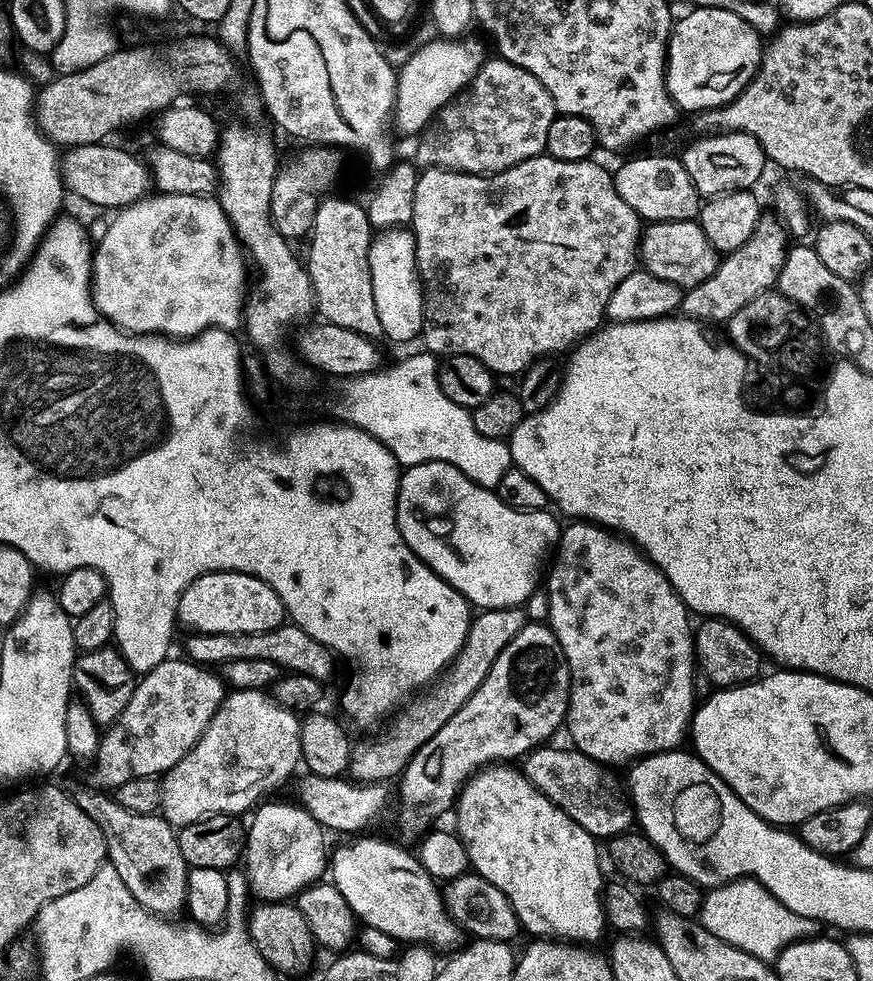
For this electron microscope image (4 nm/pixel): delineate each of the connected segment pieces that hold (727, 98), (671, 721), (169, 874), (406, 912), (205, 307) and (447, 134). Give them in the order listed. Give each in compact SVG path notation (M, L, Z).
M693 7L691 11L673 23L672 33L668 39L664 81L677 109L684 111L685 108L686 111L692 112L691 114L699 114L707 112L709 108L721 108L723 104L730 103L752 81L760 65L762 37L729 8Z
M568 522L563 525L560 543L554 549L554 559L546 576L546 587L550 594L550 614L547 623L562 646L562 654L570 666L572 689L568 703L566 733L573 740L574 748L582 754L605 766L624 764L628 766L641 756L652 756L656 752L671 752L685 743L690 732L692 713L694 711L694 695L692 678L694 673L694 624L688 621L690 609L684 605L684 599L674 590L674 586L666 578L666 574L658 565L652 563L631 540L610 528L601 528L591 522Z
M76 784L71 785L70 791L74 802L78 802L94 826L102 830L108 851L107 863L111 864L112 871L122 877L122 882L126 882L126 890L134 894L146 911L165 918L179 917L176 915L183 913L188 903L190 865L182 858L177 829L163 815L138 814L134 810L126 810L126 806L117 802L115 795L99 787L91 787Z
M360 834L349 844L344 844L330 856L330 880L338 890L342 890L342 898L350 902L350 910L361 925L382 930L382 934L390 934L397 942L407 942L412 946L431 946L433 949L455 949L462 937L462 929L452 915L446 910L444 898L437 881L420 865L419 859L412 856L404 848L399 848L392 840L379 840L372 834Z
M160 192L159 194L150 194L128 208L119 209L113 216L116 217L109 222L108 229L105 230L100 244L98 240L98 243L95 245L94 261L92 264L92 301L95 302L97 310L111 324L116 325L117 328L121 328L124 332L155 334L169 338L191 338L199 335L200 332L207 331L208 328L236 330L236 328L239 329L241 327L244 318L244 305L246 303L244 283L248 280L248 272L244 269L246 252L240 241L236 239L236 232L232 228L232 223L228 221L228 216L224 212L219 199L212 196Z
M499 58L485 59L478 74L445 108L441 108L432 123L419 133L415 163L430 168L449 168L455 172L472 172L476 176L501 172L526 158L541 155L546 149L546 134L550 122L557 116L556 107L542 82L522 66L514 66Z

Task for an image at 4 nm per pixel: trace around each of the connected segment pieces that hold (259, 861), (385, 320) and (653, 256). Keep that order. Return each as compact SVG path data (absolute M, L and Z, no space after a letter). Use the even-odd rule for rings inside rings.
M275 800L261 803L251 813L252 825L249 823L246 828L248 884L260 902L284 902L295 898L303 888L317 883L323 877L320 875L326 872L326 829L299 803Z
M397 226L395 228L386 228L377 231L372 238L372 245L370 246L370 268L371 268L371 278L374 282L374 306L378 306L378 319L382 321L382 330L384 331L384 336L387 339L392 339L396 344L404 344L407 340L412 340L421 335L424 331L424 285L420 283L420 271L416 265L416 239L413 238L411 231L407 227Z
M675 220L674 222L652 222L643 229L640 237L639 263L643 271L654 274L666 282L674 282L681 290L698 286L714 274L718 263L718 253L710 246L710 238L696 220Z

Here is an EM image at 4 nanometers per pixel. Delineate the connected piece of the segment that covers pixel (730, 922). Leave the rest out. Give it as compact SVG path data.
M730 880L717 888L707 889L700 901L699 927L710 930L720 943L734 946L737 952L750 954L753 960L774 962L795 940L806 940L818 932L817 921L802 918L794 910L786 910L766 886L757 880Z

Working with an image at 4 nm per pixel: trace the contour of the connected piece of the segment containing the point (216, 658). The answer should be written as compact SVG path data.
M285 622L274 630L266 630L258 634L206 634L197 632L189 635L189 640L184 644L183 655L193 664L201 666L223 666L231 660L242 658L264 658L280 665L281 669L292 674L313 676L321 682L327 681L327 676L332 672L332 660L334 656L329 649L323 648L310 634L306 634L301 628L291 622Z

